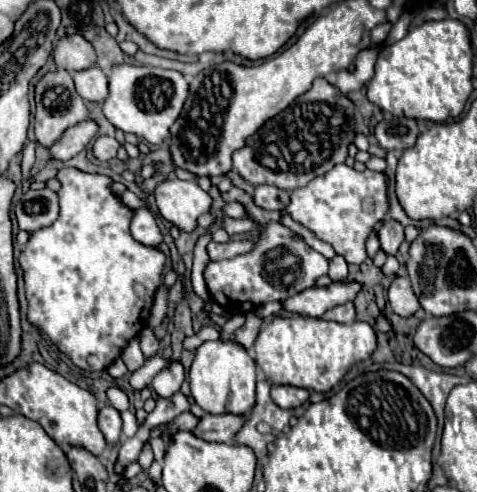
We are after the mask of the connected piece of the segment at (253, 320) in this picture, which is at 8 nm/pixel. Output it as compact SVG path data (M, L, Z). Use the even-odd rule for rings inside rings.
M250 311L250 313L246 313L244 325L234 333L234 339L236 339L242 347L250 349L250 345L252 345L252 343L256 341L256 337L258 337L260 327L262 327L262 317L258 317L256 311Z

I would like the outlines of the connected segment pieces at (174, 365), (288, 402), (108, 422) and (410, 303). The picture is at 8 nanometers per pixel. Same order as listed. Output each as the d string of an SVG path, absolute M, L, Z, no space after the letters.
M172 361L168 367L154 377L154 391L160 397L172 397L185 380L186 372L179 361Z
M272 385L270 397L278 407L292 409L292 407L300 407L302 403L308 401L308 391L300 389L300 387L292 387L292 385Z
M106 405L106 407L100 409L100 413L98 413L98 425L100 425L100 431L104 433L108 445L114 445L114 443L120 441L122 419L120 419L120 413L112 405Z
M398 275L390 289L388 289L388 301L394 313L398 313L400 317L410 317L420 309L420 303L410 287L410 279L408 275Z

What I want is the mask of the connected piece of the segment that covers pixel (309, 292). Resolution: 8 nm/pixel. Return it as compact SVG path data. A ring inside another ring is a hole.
M332 281L328 287L310 287L286 301L284 309L308 317L322 317L328 309L354 301L354 297L362 291L358 281Z

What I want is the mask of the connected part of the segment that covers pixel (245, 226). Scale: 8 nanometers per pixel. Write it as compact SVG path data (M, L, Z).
M224 217L222 219L222 227L228 231L228 233L236 233L236 235L240 235L240 233L246 233L246 231L250 231L250 229L254 229L254 227L260 227L260 223L256 223L256 221L240 221L240 219L230 219L230 217Z

